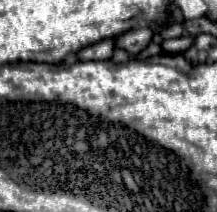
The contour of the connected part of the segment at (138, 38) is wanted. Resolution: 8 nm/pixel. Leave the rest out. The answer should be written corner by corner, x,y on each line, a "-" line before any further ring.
138,26
138,28
132,28
132,30
116,36
114,46
126,50
128,54
138,54
150,42
150,38
152,38
152,32
146,26

